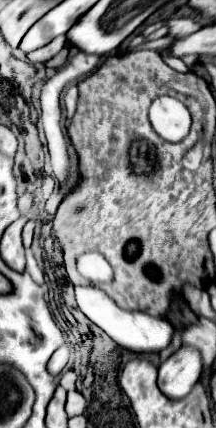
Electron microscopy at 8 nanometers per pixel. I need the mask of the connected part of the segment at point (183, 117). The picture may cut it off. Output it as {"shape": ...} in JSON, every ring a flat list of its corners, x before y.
{"shape":[[157,97,151,105,151,125,165,141,181,141,191,127,187,107,173,97]]}

